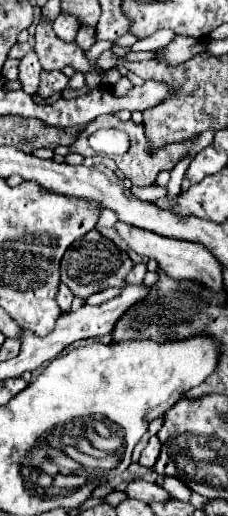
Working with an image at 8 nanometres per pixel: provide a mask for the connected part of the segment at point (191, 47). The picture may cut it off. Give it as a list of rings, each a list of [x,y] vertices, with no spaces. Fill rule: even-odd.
[[[176,36],[170,46],[158,50],[158,60],[166,62],[170,66],[178,66],[190,58],[194,58],[196,54],[206,52],[208,42],[206,40],[198,40],[198,38],[188,38],[188,36]]]

